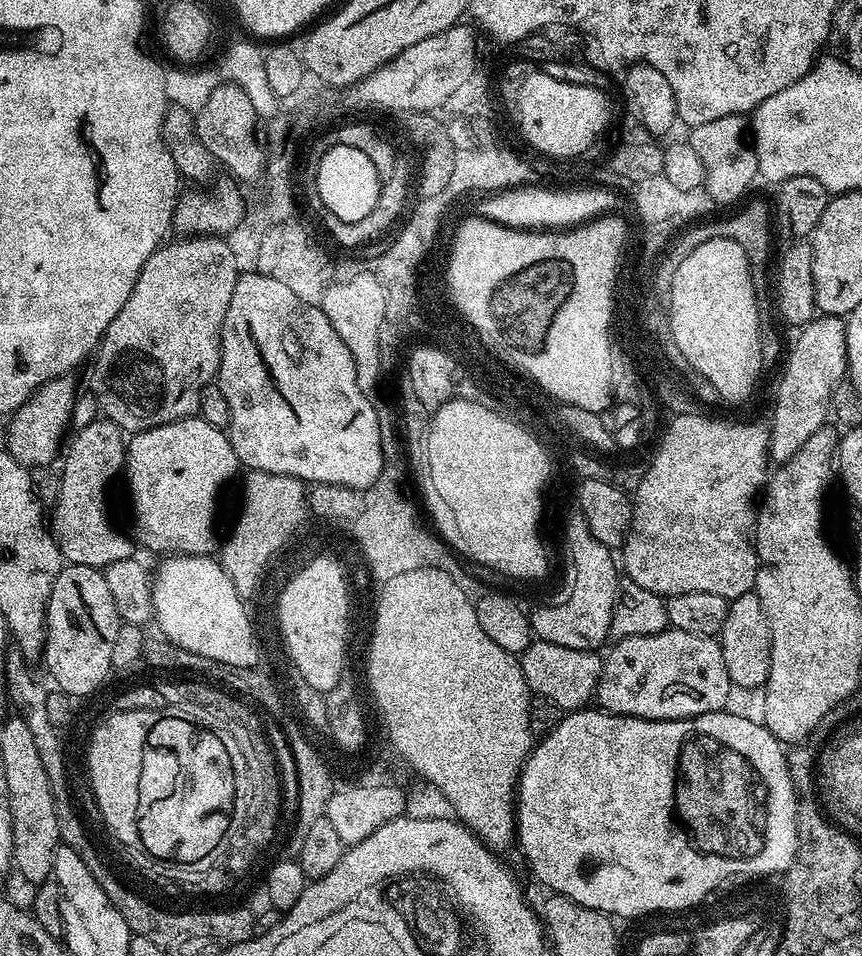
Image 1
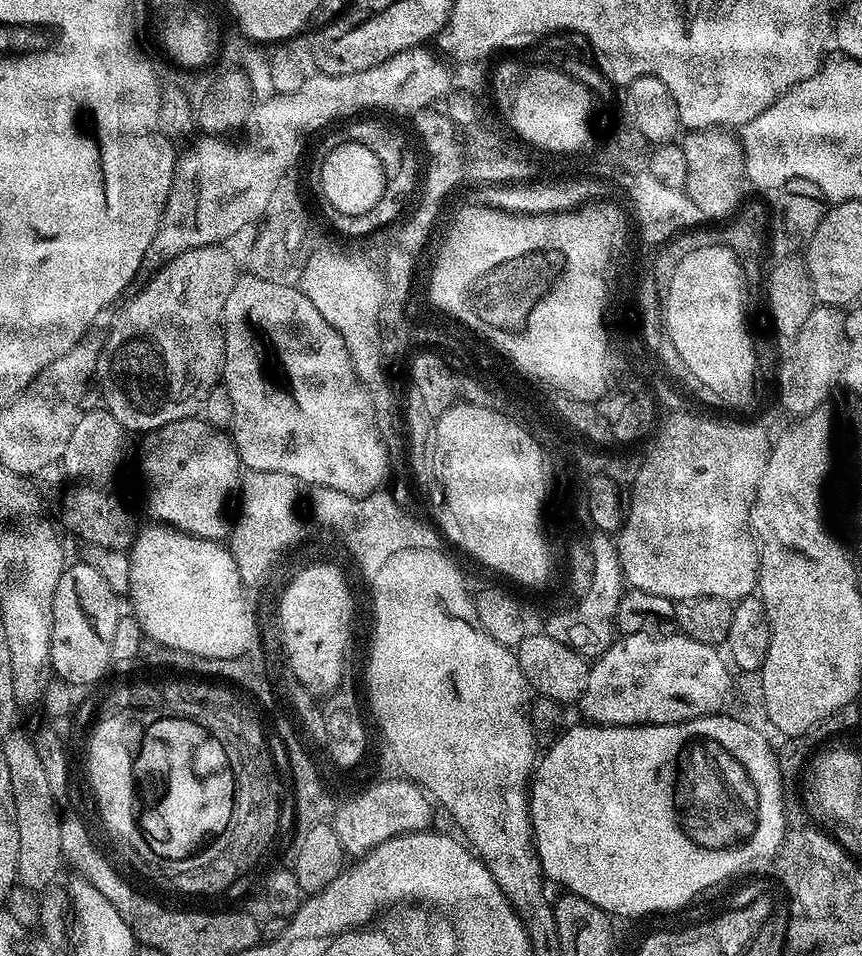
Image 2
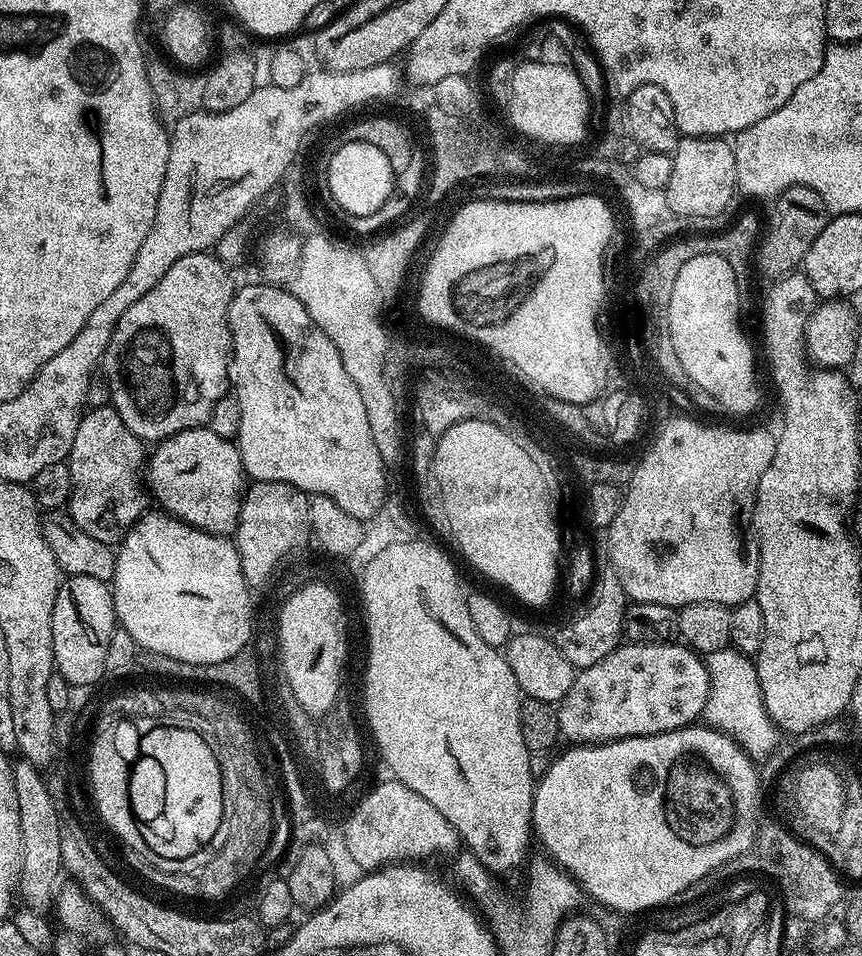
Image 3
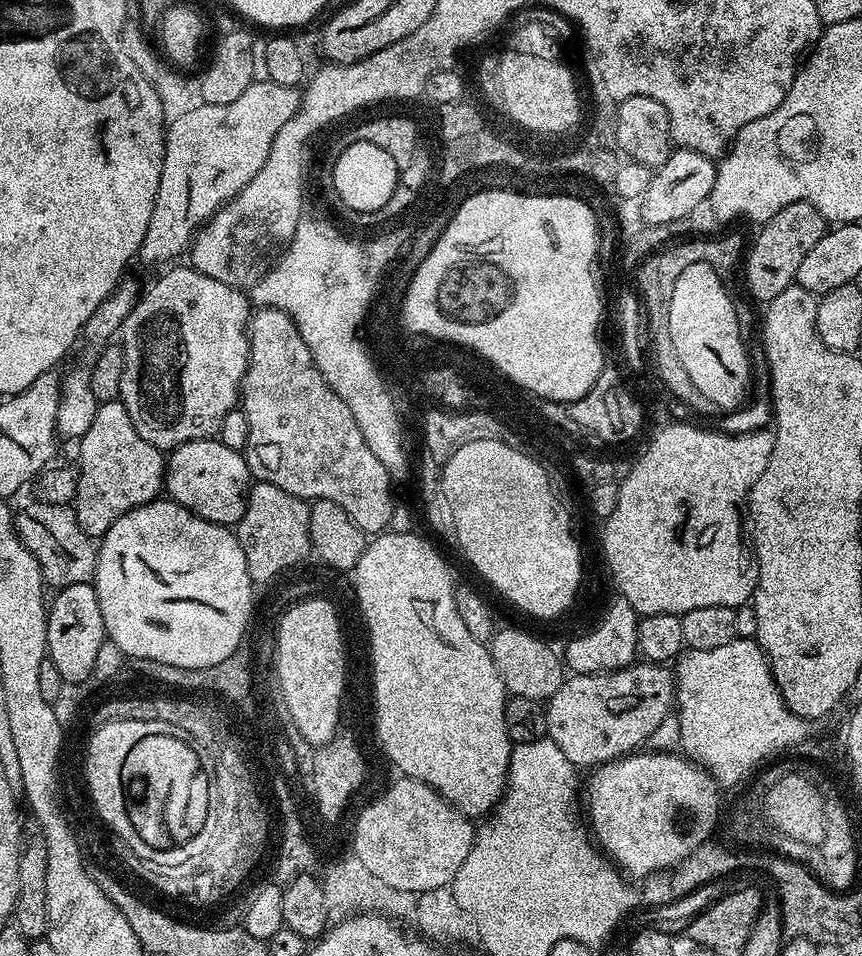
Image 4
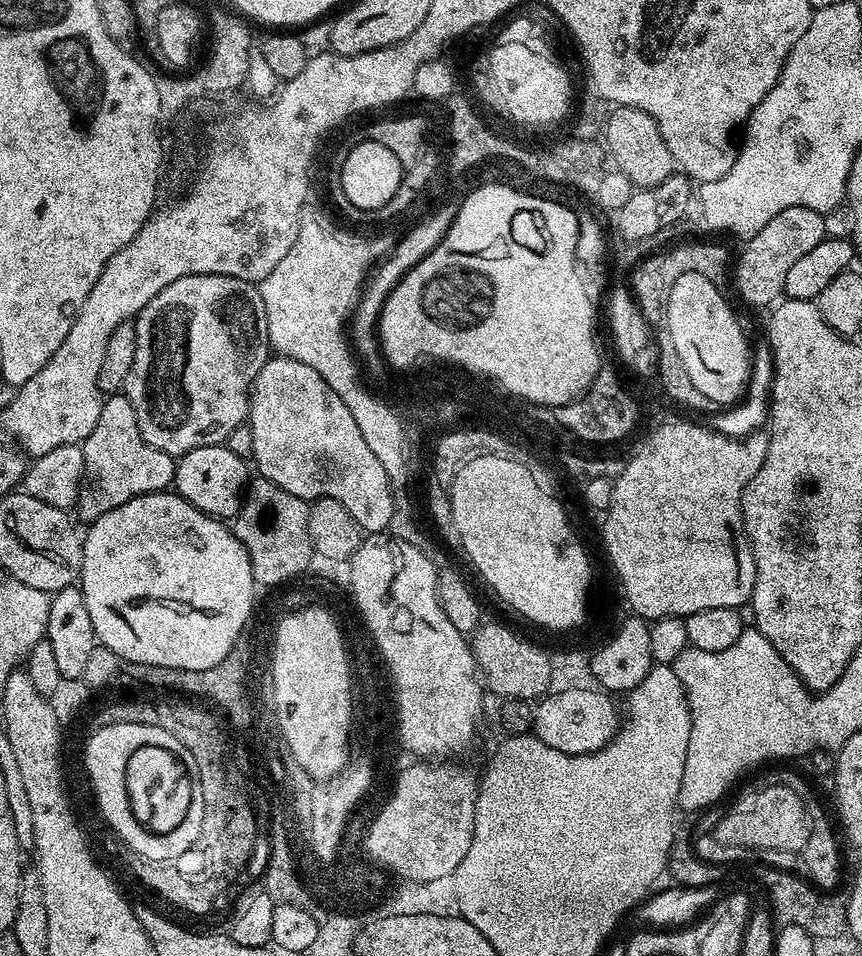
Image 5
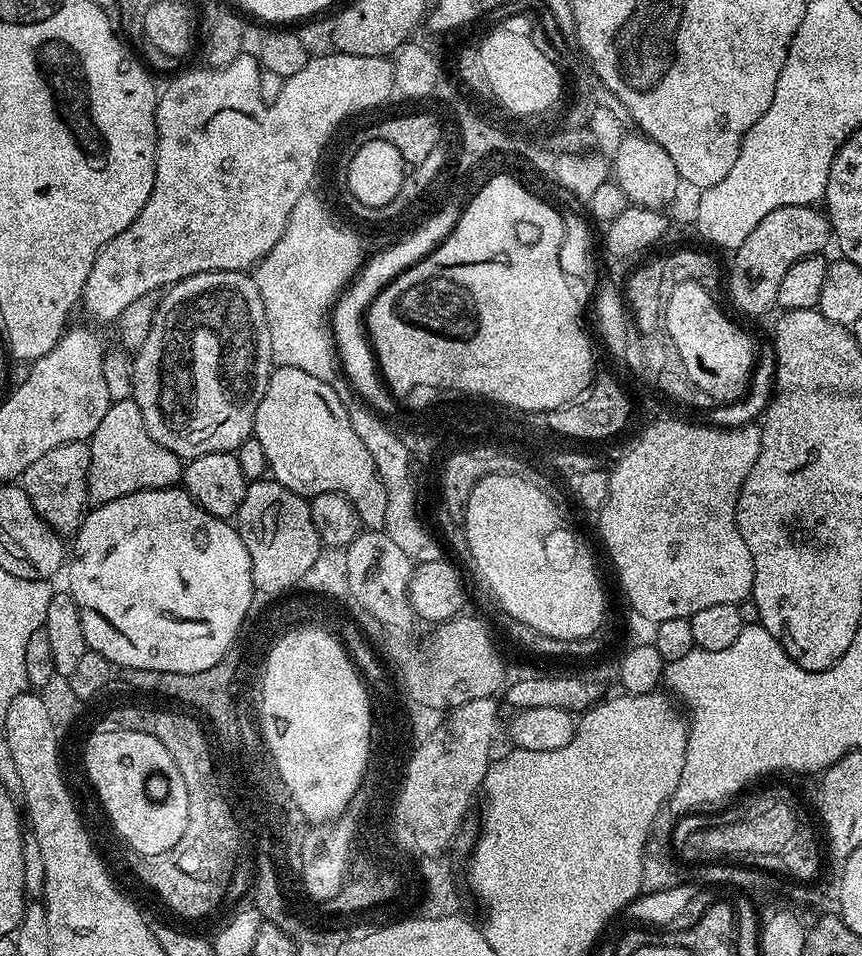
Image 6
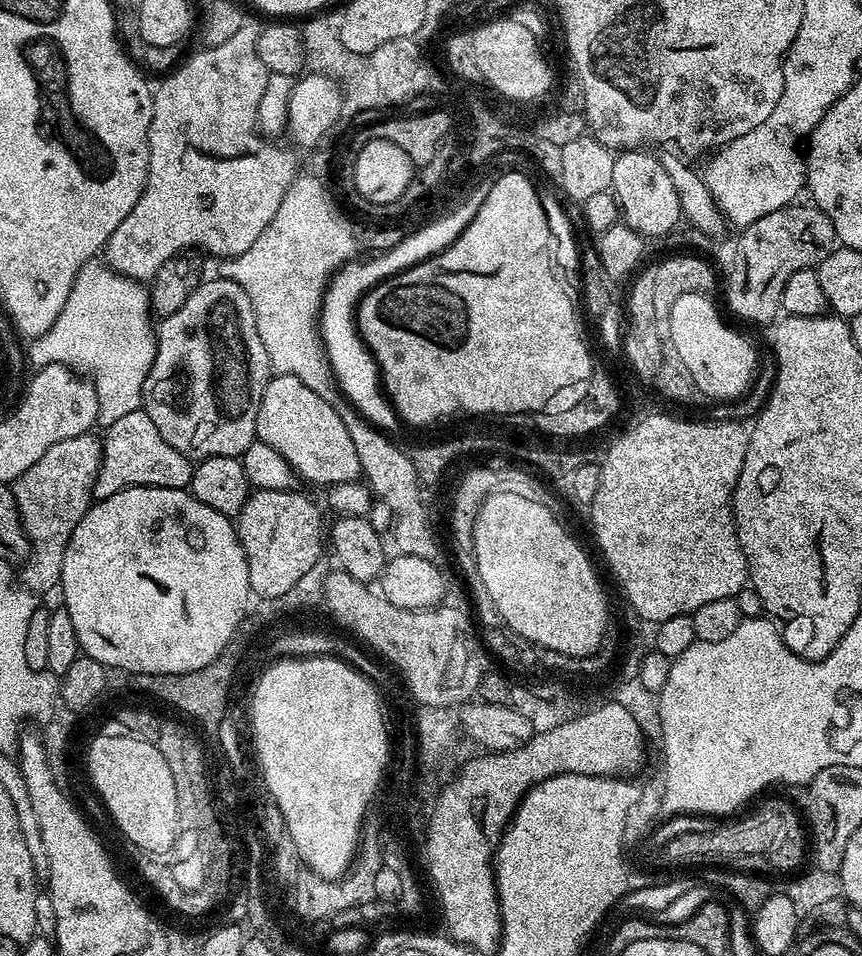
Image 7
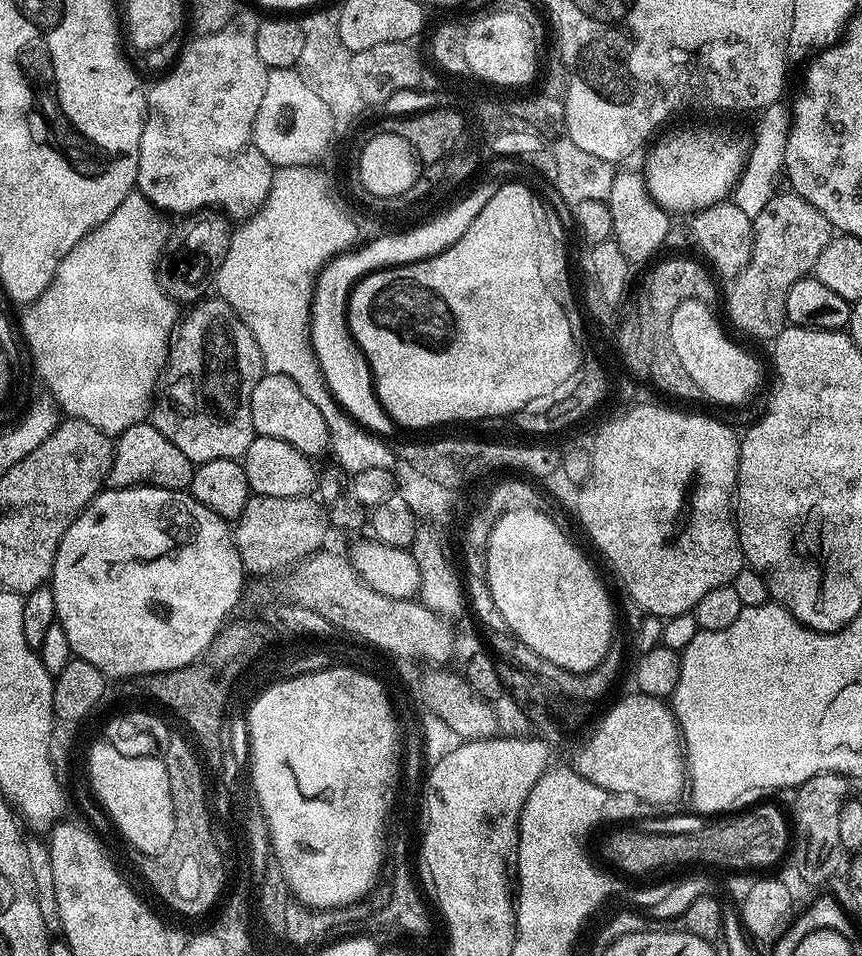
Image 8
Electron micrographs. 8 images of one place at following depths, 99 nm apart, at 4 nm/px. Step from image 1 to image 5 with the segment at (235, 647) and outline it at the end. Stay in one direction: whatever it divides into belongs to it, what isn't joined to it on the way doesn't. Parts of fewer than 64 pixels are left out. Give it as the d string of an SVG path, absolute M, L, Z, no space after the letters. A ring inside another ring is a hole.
M175 490L151 492L130 498L114 510L102 514L102 518L91 521L83 533L82 570L78 587L86 598L86 610L90 613L90 622L94 622L94 634L103 647L114 650L116 657L130 663L148 663L150 666L181 668L182 670L206 670L218 665L229 654L239 637L240 631L253 619L252 606L255 601L255 584L252 578L252 563L246 546L236 537L235 531L225 521L215 520L202 510L190 506Z

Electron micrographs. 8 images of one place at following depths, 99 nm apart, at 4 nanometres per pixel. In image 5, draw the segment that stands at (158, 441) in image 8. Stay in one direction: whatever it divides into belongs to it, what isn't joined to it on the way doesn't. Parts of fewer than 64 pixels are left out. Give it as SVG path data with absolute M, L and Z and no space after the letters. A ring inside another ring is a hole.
M123 394L109 395L105 399L98 423L82 441L82 447L84 479L74 512L84 522L102 518L102 514L122 506L122 502L130 502L135 496L165 491L176 479L176 460L142 438L142 430L138 430L138 414L134 414L134 406Z

